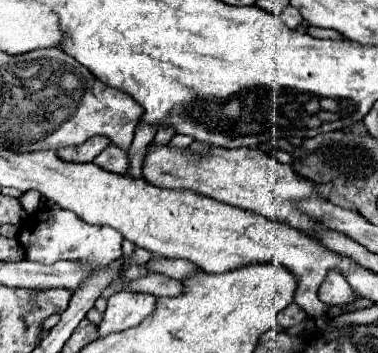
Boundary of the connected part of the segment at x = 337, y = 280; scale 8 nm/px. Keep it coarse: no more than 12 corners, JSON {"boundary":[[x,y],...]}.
{"boundary":[[328,272],[318,296],[344,306],[358,298],[342,272]]}

